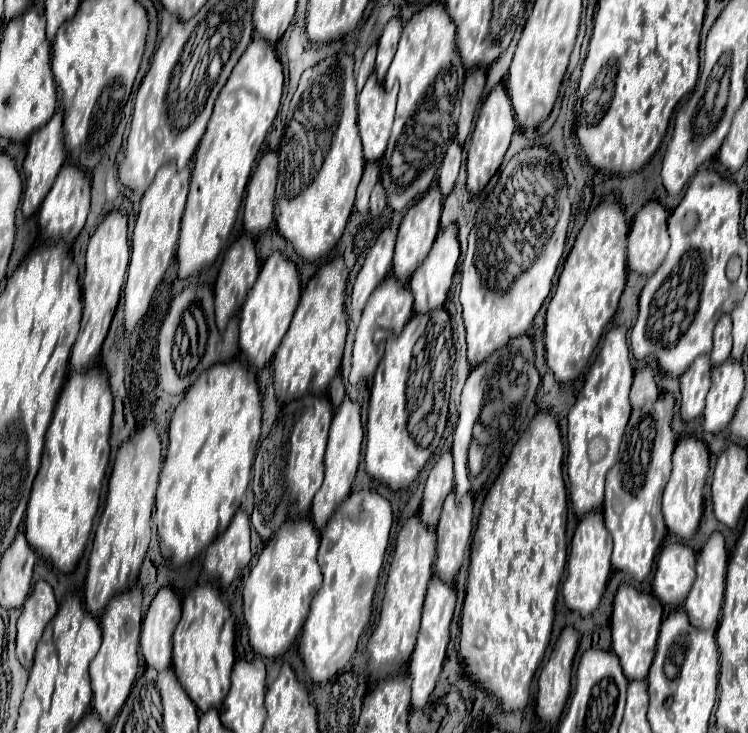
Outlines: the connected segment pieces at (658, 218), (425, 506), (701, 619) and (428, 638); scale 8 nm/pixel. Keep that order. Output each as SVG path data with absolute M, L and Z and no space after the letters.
M648 202L634 218L627 241L627 266L630 270L652 276L668 254L670 240L666 228L668 212L658 202Z
M444 452L440 456L440 460L434 464L434 468L430 470L430 476L428 476L426 488L424 488L420 518L428 528L436 530L436 524L438 524L440 512L442 512L442 504L444 504L446 496L452 492L452 488L454 488L452 454Z
M714 532L710 536L710 540L706 542L706 546L702 548L702 552L698 554L698 564L696 564L696 572L698 572L698 578L686 598L686 604L684 604L684 610L690 618L690 622L696 626L696 628L714 628L718 626L718 620L720 620L720 612L722 612L722 600L724 600L726 571L729 555L725 548L724 536L720 532Z
M434 576L428 586L424 614L422 614L422 626L420 626L418 642L416 642L416 648L412 652L410 666L408 666L408 674L412 678L412 706L414 708L424 708L424 704L428 702L428 696L432 694L436 680L442 672L442 662L446 658L446 646L450 640L450 620L454 614L454 606L456 606L454 586L442 582L438 576Z

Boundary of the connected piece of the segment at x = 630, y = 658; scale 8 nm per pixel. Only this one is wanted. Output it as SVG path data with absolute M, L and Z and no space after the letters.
M622 584L614 598L614 612L612 612L612 650L618 654L622 670L628 680L644 680L648 676L650 664L656 654L656 640L660 632L664 616L664 606L656 596L642 594L634 586Z

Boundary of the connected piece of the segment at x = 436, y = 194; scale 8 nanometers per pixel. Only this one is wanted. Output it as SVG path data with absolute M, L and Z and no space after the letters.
M434 184L404 216L400 230L398 230L398 238L396 238L396 256L394 256L394 276L402 282L408 284L410 276L414 274L414 270L424 262L424 258L428 256L436 234L438 234L438 226L440 226L440 212L442 212L442 192L440 188Z

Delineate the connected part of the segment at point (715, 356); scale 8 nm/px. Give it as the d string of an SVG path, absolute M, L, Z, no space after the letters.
M724 314L720 318L720 322L714 328L714 348L710 354L710 364L722 364L730 358L732 352L732 318L728 314Z

